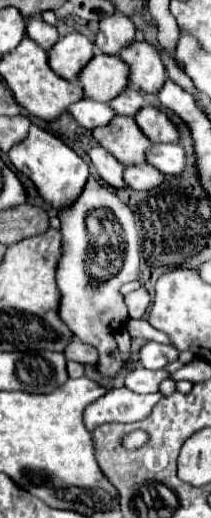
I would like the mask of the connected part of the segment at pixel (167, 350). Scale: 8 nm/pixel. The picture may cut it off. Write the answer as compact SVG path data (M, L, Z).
M147 341L141 347L141 365L145 369L163 369L165 365L177 361L179 351L169 345L161 345L155 341Z

